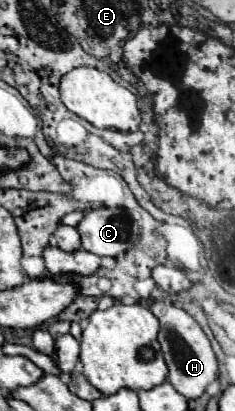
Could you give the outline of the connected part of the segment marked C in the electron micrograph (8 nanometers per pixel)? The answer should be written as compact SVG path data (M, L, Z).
M111 207L87 211L77 231L81 233L81 247L99 257L117 257L121 251L135 247L139 237L139 225L127 211Z

